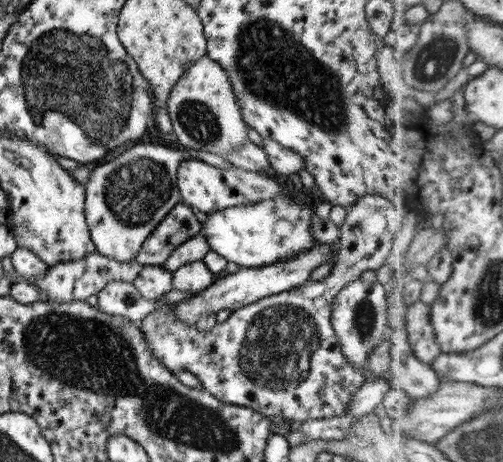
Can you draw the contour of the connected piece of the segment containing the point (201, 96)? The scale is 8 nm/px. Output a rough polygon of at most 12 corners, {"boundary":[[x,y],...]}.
{"boundary":[[200,57],[167,109],[184,148],[223,157],[249,141],[226,70]]}

